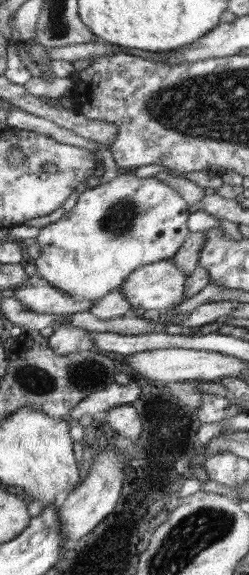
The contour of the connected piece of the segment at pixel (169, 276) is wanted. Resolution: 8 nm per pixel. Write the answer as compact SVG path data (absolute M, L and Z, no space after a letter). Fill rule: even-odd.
M169 257L163 261L157 261L155 264L143 265L131 273L129 279L121 285L120 292L132 307L144 310L157 309L165 312L175 305L183 303L182 297L185 296L189 276L183 270L179 270L179 266L175 266L174 259Z

